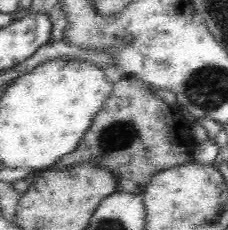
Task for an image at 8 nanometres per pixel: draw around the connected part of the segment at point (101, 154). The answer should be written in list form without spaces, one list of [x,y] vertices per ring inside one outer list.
[[[133,77],[119,79],[113,83],[105,107],[96,113],[76,151],[61,157],[54,166],[65,168],[80,162],[96,162],[116,174],[116,191],[142,194],[156,172],[192,160],[195,145],[190,133],[184,137],[190,124],[183,111],[177,104],[172,106],[156,97],[146,82]]]

